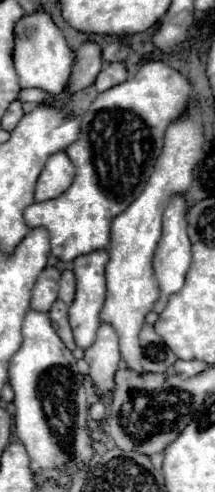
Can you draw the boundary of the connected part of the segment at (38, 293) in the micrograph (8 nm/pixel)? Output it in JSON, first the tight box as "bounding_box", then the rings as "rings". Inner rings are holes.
{"bounding_box":[31,268,59,312],"rings":[[[45,268],[43,274],[37,278],[35,288],[33,288],[33,298],[31,298],[31,310],[37,312],[49,312],[53,302],[57,300],[57,282],[59,282],[59,272],[57,268]]]}

